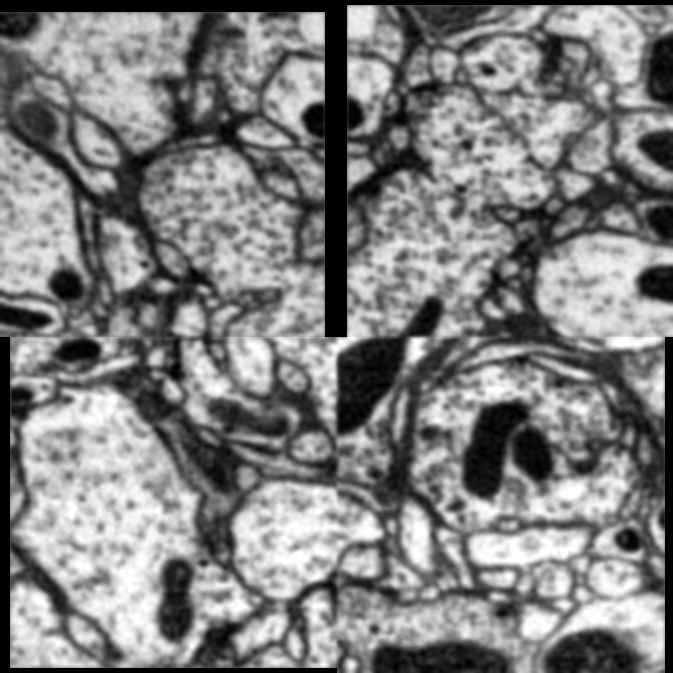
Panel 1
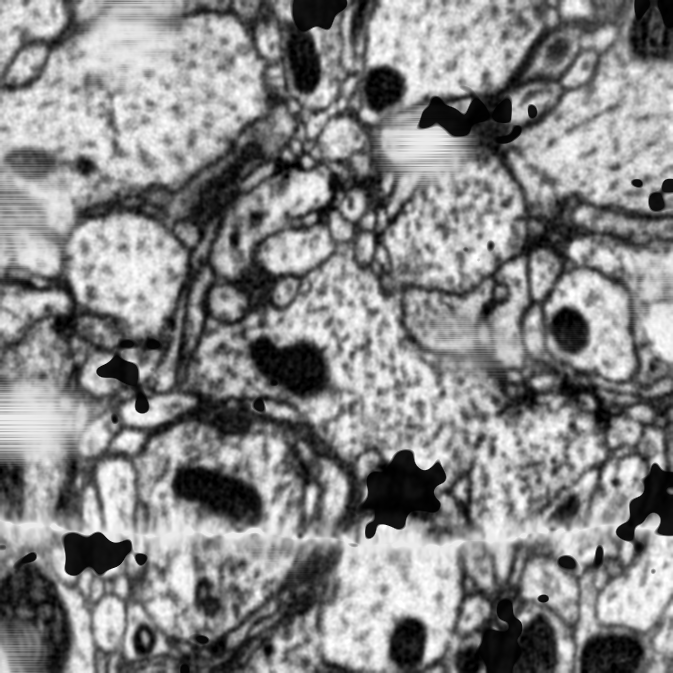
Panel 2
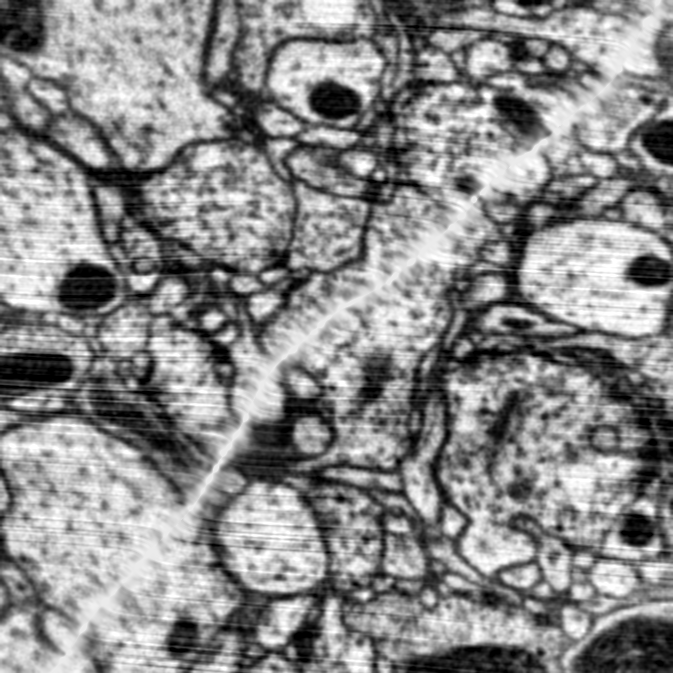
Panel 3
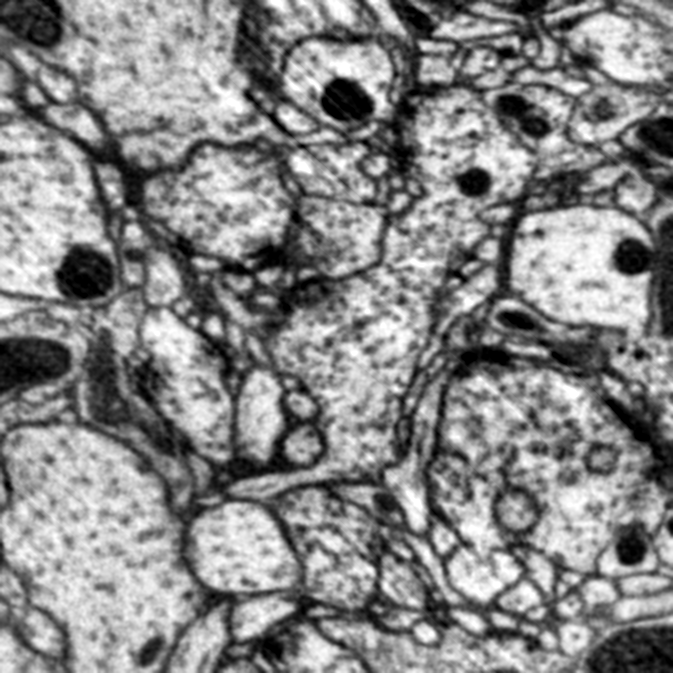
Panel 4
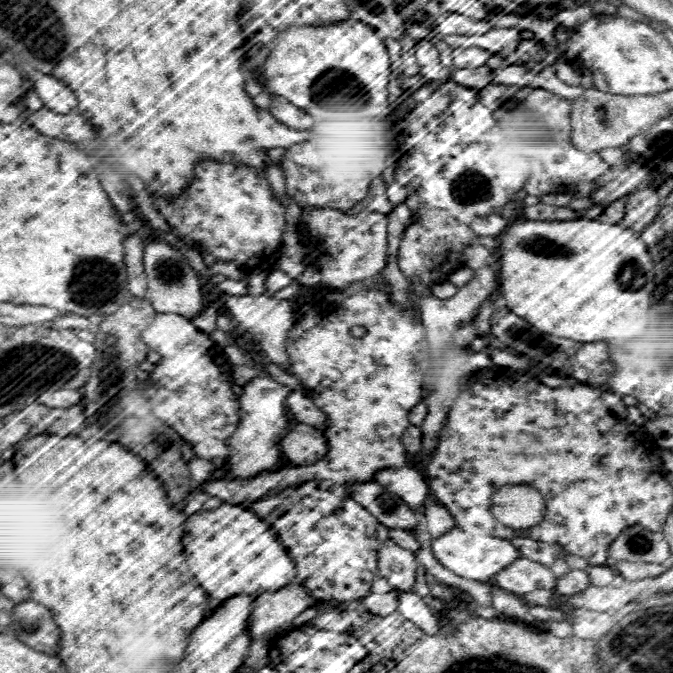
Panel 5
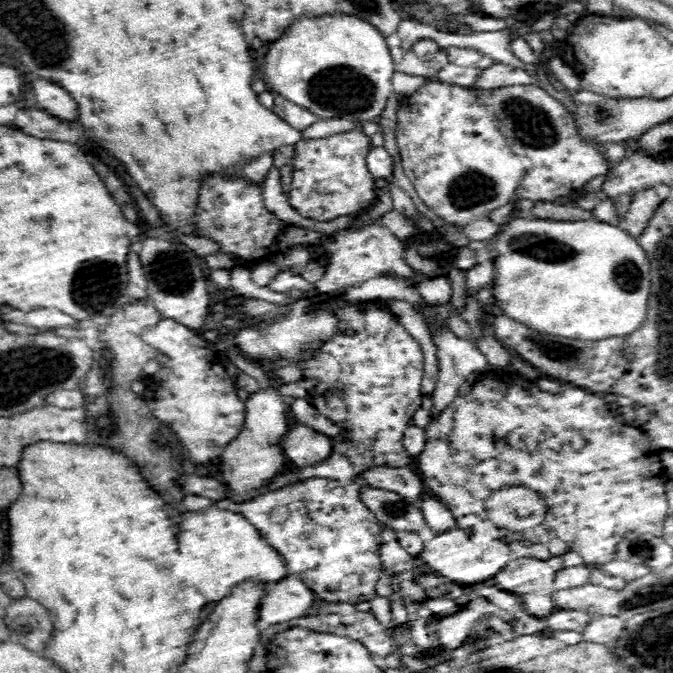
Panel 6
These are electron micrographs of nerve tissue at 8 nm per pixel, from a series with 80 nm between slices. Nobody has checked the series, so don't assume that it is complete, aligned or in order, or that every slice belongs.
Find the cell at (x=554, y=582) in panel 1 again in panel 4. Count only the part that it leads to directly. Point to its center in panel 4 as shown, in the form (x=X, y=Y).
(x=542, y=570)

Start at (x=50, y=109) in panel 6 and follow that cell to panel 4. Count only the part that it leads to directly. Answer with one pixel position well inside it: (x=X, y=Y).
(x=60, y=87)

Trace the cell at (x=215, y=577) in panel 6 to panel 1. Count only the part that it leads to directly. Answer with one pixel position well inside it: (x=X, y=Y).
(x=289, y=536)

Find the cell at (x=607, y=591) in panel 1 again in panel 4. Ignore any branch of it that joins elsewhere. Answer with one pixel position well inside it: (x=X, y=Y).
(x=595, y=592)

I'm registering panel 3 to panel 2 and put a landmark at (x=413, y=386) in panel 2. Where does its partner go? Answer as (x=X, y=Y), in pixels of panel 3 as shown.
(x=392, y=260)

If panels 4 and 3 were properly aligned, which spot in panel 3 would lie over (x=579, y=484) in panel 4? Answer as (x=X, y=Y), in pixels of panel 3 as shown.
(x=581, y=464)

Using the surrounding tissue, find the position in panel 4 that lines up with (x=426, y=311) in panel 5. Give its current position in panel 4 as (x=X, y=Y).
(x=427, y=303)

